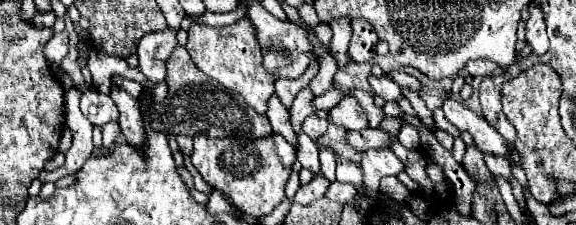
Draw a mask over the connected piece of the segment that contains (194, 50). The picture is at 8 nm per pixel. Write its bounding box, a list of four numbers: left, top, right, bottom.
[187,17,275,113]

